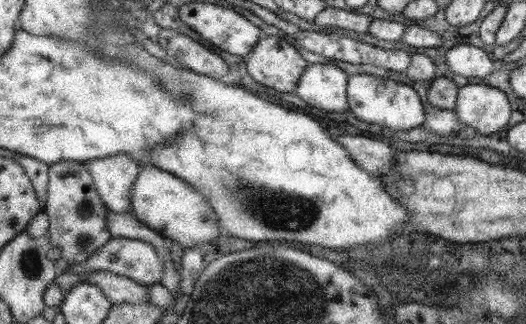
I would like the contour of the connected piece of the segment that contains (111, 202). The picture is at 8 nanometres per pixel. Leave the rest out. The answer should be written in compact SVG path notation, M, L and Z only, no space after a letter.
M115 154L104 158L95 158L93 161L87 161L85 166L92 171L93 178L96 180L96 189L100 197L105 200L105 205L115 213L132 213L130 205L130 189L140 171L140 165L129 154Z

